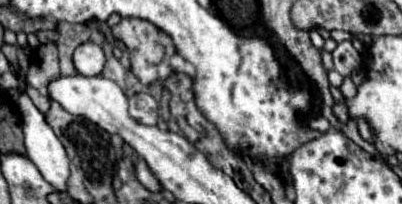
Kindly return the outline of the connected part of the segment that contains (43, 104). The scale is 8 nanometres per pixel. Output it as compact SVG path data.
M30 84L26 86L26 92L28 92L28 96L32 98L32 102L36 104L36 108L42 112L42 114L46 114L48 110L50 110L50 98L46 98L46 96L42 96L36 88L32 88Z

